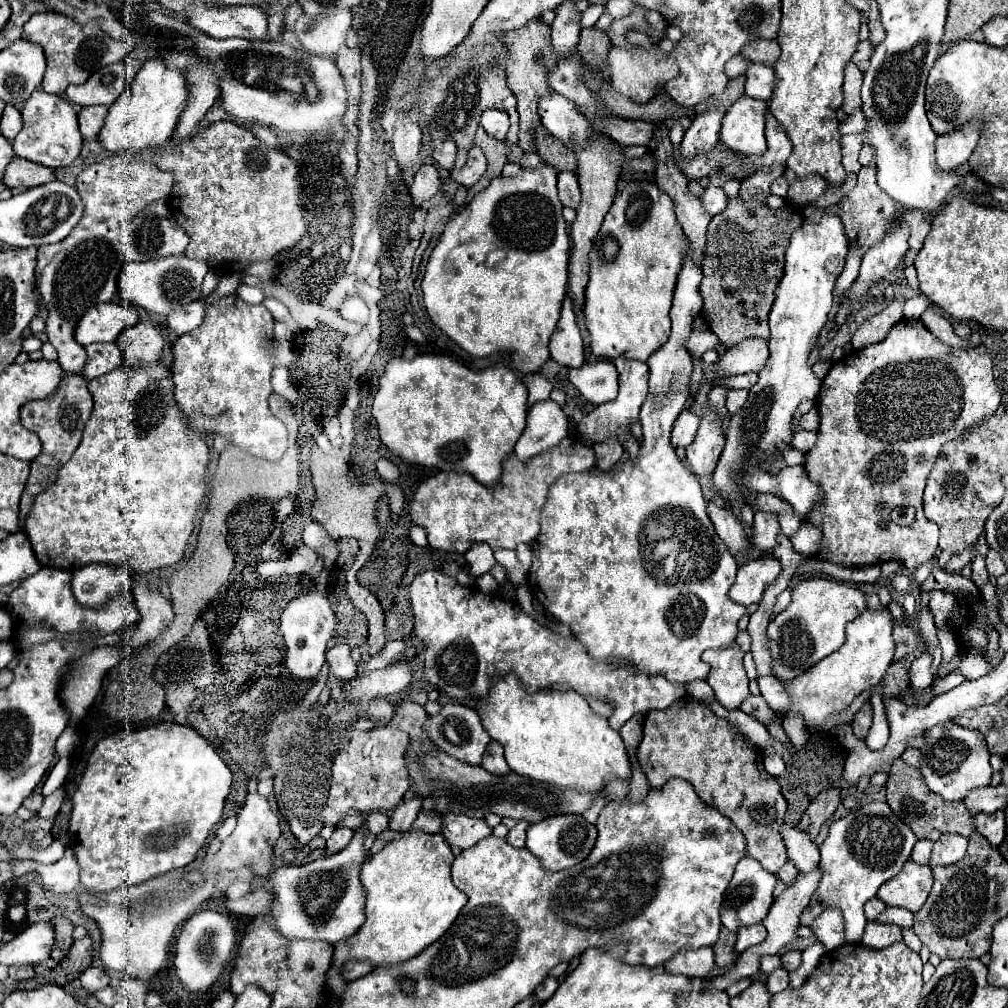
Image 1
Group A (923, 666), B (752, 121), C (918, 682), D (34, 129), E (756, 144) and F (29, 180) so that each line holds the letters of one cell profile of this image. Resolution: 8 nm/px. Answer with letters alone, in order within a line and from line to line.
A C
B E
D
F

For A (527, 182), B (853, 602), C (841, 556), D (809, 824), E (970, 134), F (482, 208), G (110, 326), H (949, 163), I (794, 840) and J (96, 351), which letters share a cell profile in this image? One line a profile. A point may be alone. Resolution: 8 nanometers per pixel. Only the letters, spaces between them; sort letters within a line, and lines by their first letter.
A F
B
C
D
E H
G
I
J

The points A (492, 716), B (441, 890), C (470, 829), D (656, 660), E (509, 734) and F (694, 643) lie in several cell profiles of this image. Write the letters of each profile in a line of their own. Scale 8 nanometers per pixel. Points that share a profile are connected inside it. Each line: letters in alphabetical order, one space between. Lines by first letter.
A E
B
C
D F

